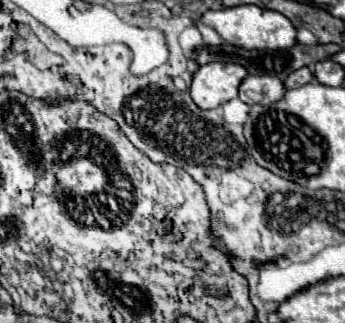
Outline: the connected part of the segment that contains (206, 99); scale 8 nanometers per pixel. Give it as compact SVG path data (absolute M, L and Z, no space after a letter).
M212 62L198 68L192 78L192 100L202 110L216 108L238 96L238 86L246 70L232 62Z

